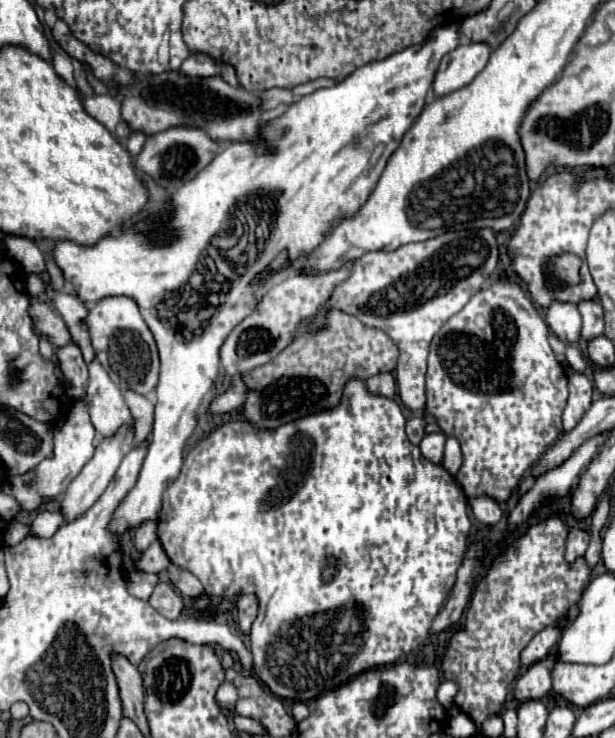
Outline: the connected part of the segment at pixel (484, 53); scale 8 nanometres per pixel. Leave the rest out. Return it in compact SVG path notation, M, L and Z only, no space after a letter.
M473 42L467 46L457 46L457 50L445 54L441 60L433 82L433 92L437 96L447 96L459 88L465 88L485 68L489 56L489 46Z

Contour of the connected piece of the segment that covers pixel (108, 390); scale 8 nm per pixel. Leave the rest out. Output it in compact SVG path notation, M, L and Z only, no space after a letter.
M93 360L89 364L89 384L85 404L91 416L91 424L101 436L115 434L125 422L129 422L131 412L127 408L125 396L103 370L103 366Z

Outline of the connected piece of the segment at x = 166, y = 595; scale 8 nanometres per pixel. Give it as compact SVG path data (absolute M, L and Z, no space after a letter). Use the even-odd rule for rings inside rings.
M159 582L159 584L155 586L155 590L153 590L151 598L149 598L149 604L151 604L159 614L163 614L163 616L169 618L169 620L175 620L177 614L181 612L181 608L183 608L181 596L175 592L173 584L169 584L169 582Z

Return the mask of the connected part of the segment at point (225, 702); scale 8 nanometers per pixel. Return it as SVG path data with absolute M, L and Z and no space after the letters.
M223 682L219 688L217 688L217 694L215 694L215 700L217 704L223 708L223 710L231 710L237 702L237 690L233 690L233 684L231 682Z

